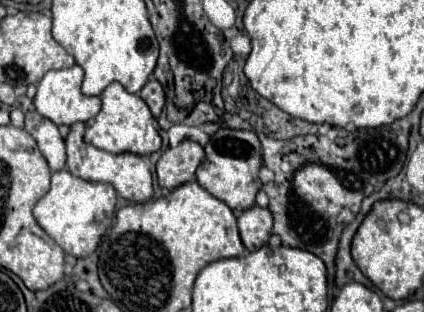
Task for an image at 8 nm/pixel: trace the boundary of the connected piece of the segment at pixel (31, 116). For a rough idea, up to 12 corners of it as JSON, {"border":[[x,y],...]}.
{"border":[[26,114],[24,126],[38,142],[52,172],[66,168],[58,126]]}

